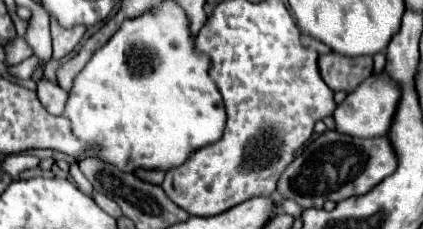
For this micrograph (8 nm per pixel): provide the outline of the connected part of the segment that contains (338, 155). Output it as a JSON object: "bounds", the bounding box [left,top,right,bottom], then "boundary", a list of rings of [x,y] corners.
{"bounds":[276,130,396,208],"boundary":[[[326,130],[316,140],[302,146],[296,154],[300,156],[296,156],[284,174],[280,174],[276,192],[282,198],[294,200],[302,208],[322,208],[328,200],[340,202],[350,196],[366,194],[372,186],[396,170],[396,156],[388,136],[362,140]]]}

